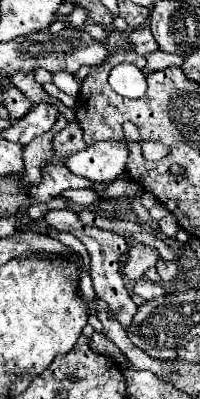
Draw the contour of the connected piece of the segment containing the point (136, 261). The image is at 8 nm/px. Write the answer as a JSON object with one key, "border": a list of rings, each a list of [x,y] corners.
{"border":[[[135,244],[129,250],[127,262],[125,262],[125,276],[129,280],[139,280],[139,278],[143,278],[143,272],[147,268],[157,264],[157,260],[159,260],[157,248],[147,246],[147,244]]]}

